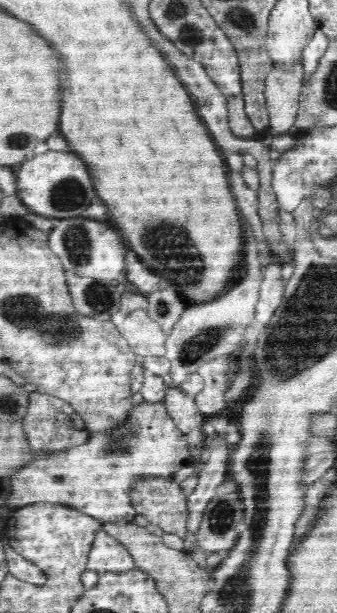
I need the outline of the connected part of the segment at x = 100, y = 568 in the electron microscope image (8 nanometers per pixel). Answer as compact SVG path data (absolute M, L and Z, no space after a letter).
M102 527L99 528L88 555L86 569L100 574L126 572L135 567L134 559L125 546L105 532Z

